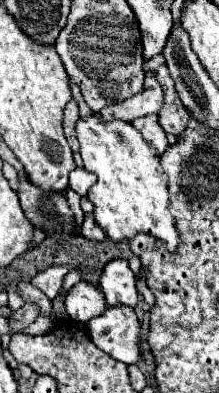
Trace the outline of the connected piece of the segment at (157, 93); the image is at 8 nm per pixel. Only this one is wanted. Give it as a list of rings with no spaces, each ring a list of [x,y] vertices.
[[[148,74],[142,92],[138,92],[136,96],[124,100],[124,102],[116,102],[116,104],[110,104],[108,108],[102,108],[98,116],[100,116],[100,120],[106,120],[106,122],[110,122],[110,120],[132,122],[140,116],[158,112],[160,104],[162,104],[162,88],[160,88],[158,80],[154,78],[154,74]]]

